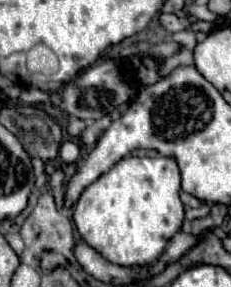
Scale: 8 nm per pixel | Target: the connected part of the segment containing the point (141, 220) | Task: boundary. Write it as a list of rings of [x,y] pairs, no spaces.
[[[122,158],[112,170],[102,174],[94,184],[90,184],[72,214],[76,228],[84,242],[102,254],[108,262],[118,266],[144,266],[156,262],[164,252],[166,242],[180,230],[184,220],[184,208],[178,198],[180,194],[180,170],[174,158]]]

